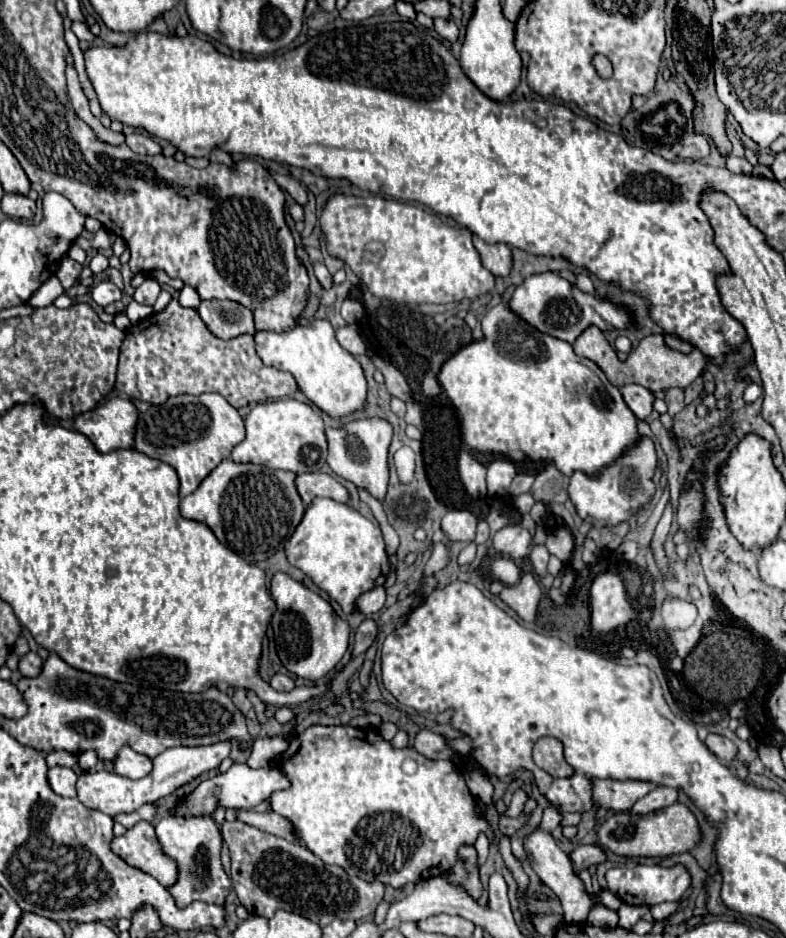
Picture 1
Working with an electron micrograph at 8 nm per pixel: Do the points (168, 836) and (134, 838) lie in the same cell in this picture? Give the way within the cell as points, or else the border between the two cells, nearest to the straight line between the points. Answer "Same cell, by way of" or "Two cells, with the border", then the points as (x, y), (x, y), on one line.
Two cells, with the border (155, 827), (164, 854), (170, 855), (177, 862), (179, 868), (179, 878), (169, 890)

